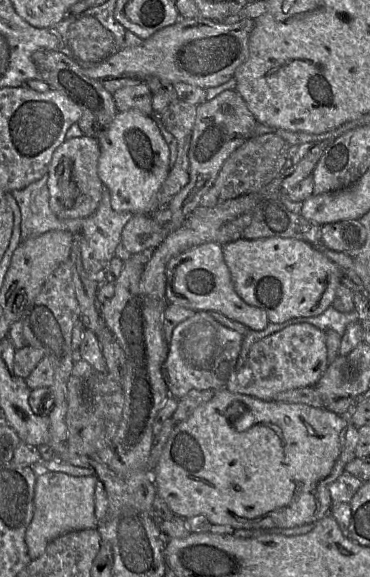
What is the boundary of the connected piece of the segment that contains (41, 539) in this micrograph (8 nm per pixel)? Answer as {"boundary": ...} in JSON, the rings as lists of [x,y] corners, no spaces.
{"boundary":[[[40,471],[34,490],[34,514],[26,530],[25,542],[32,560],[40,557],[56,537],[83,529],[97,529],[95,477],[71,476],[62,472]]]}

